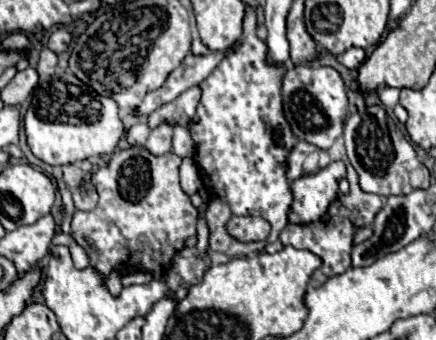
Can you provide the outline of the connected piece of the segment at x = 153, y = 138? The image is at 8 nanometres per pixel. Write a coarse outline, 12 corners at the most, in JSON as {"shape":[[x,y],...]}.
{"shape":[[172,126],[150,132],[144,148],[154,156],[172,150]]}

